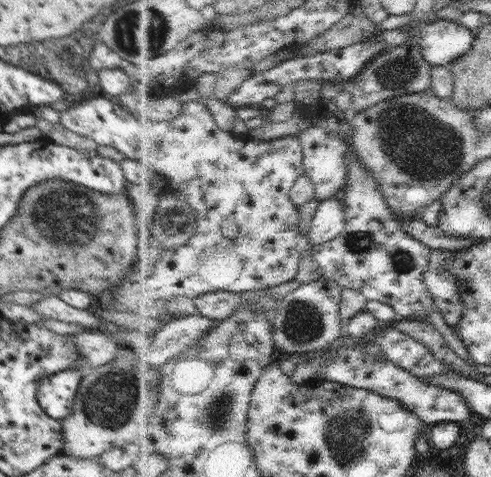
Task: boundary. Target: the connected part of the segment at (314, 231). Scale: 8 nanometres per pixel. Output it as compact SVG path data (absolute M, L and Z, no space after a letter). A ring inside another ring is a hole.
M335 197L321 201L310 230L312 244L318 246L329 243L341 235L346 230L346 226L348 226L346 202L342 204L342 200Z

